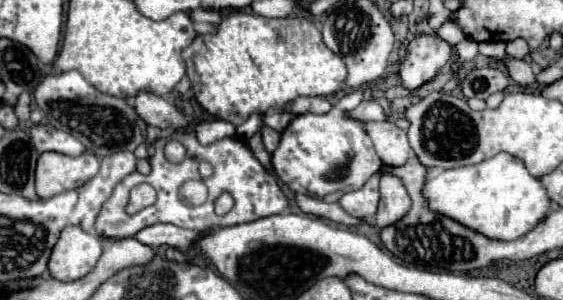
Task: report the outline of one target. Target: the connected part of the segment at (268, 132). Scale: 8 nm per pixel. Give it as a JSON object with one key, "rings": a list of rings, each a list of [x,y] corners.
{"rings":[[[264,127],[262,129],[262,139],[264,139],[264,147],[268,149],[268,153],[274,153],[274,149],[278,147],[278,143],[280,143],[280,133],[276,133],[274,129],[268,129],[268,127]]]}

